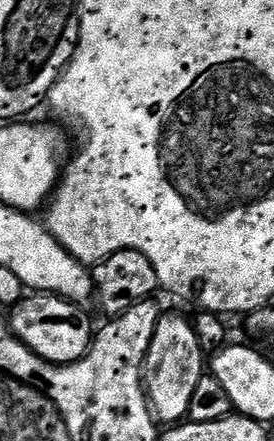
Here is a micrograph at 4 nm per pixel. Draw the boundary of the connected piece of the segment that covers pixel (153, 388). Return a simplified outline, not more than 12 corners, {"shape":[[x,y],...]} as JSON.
{"shape":[[164,312],[143,364],[151,412],[187,417],[204,375],[194,324]]}

